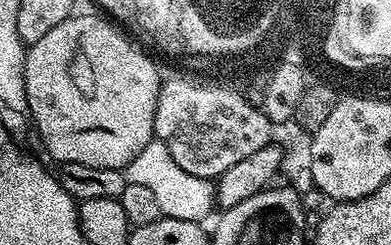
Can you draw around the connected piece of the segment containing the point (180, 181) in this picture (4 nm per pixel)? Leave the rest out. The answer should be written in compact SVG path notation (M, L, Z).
M153 139L125 169L127 182L148 186L160 202L162 216L168 219L204 222L211 209L215 207L214 182L194 177L181 169L169 154L163 142Z

